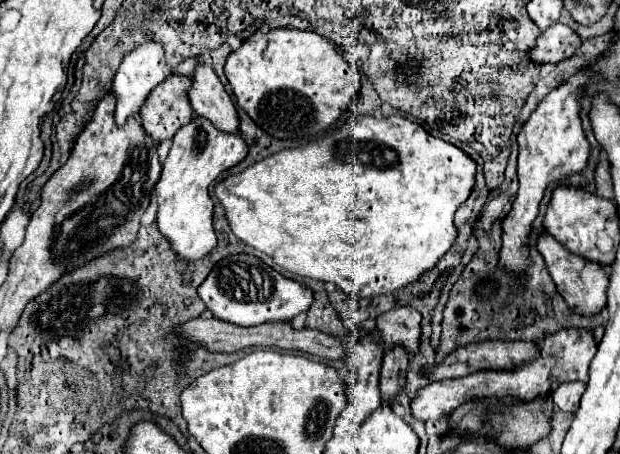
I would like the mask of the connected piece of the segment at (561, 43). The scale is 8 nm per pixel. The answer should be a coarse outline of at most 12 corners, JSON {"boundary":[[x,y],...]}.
{"boundary":[[565,24],[541,32],[529,50],[535,64],[557,64],[581,46]]}

